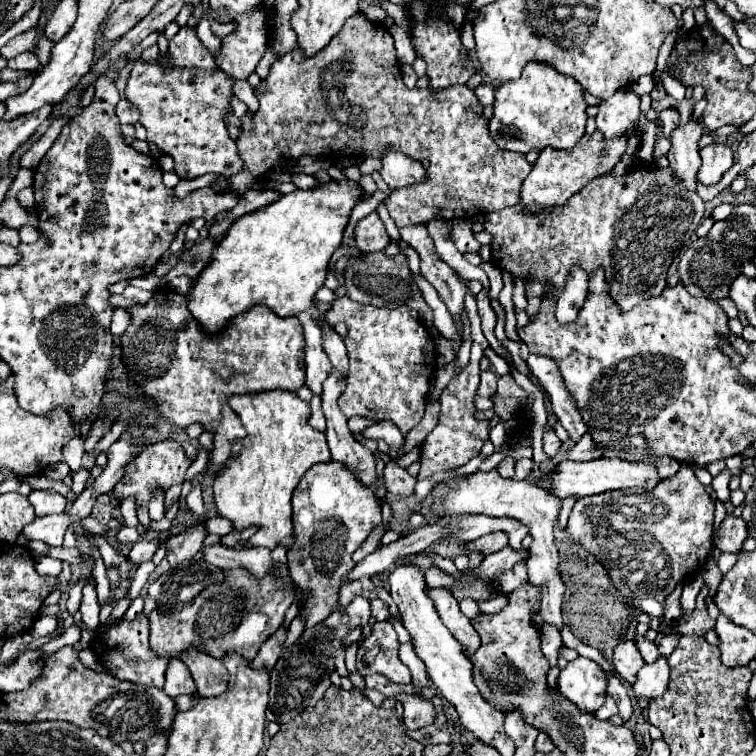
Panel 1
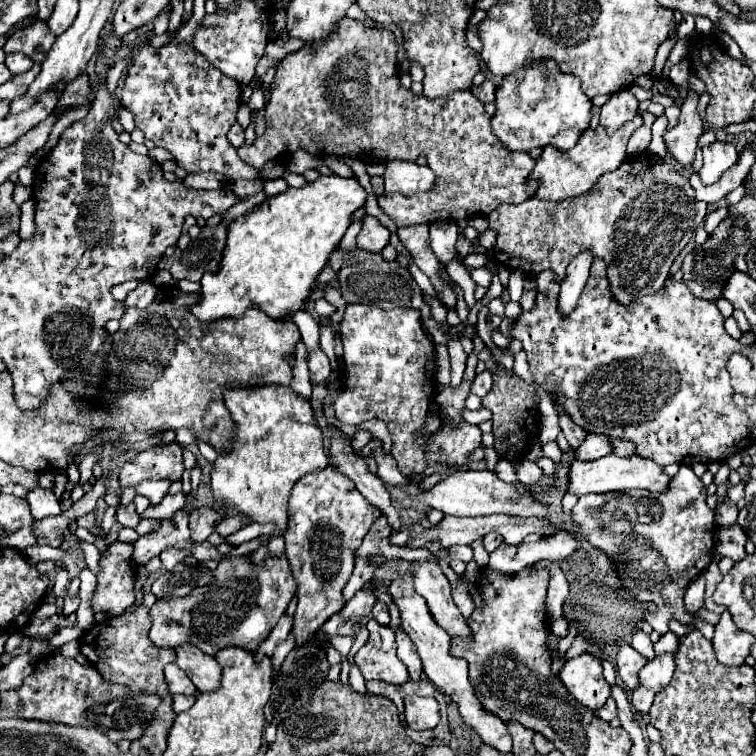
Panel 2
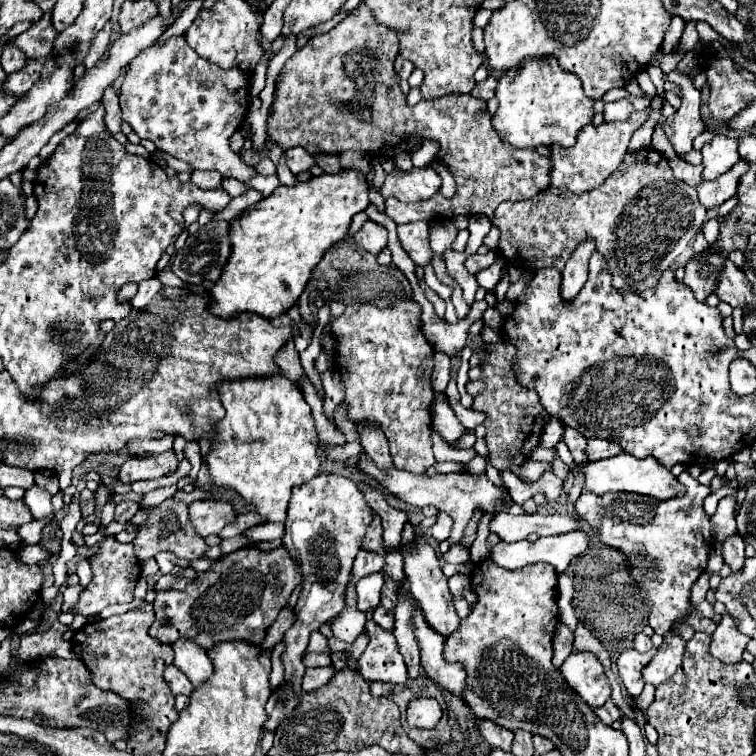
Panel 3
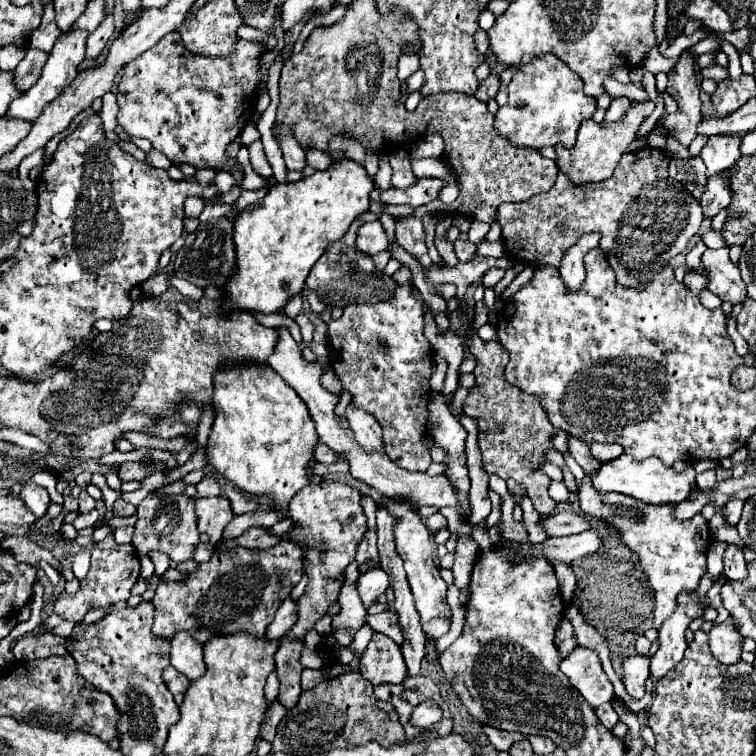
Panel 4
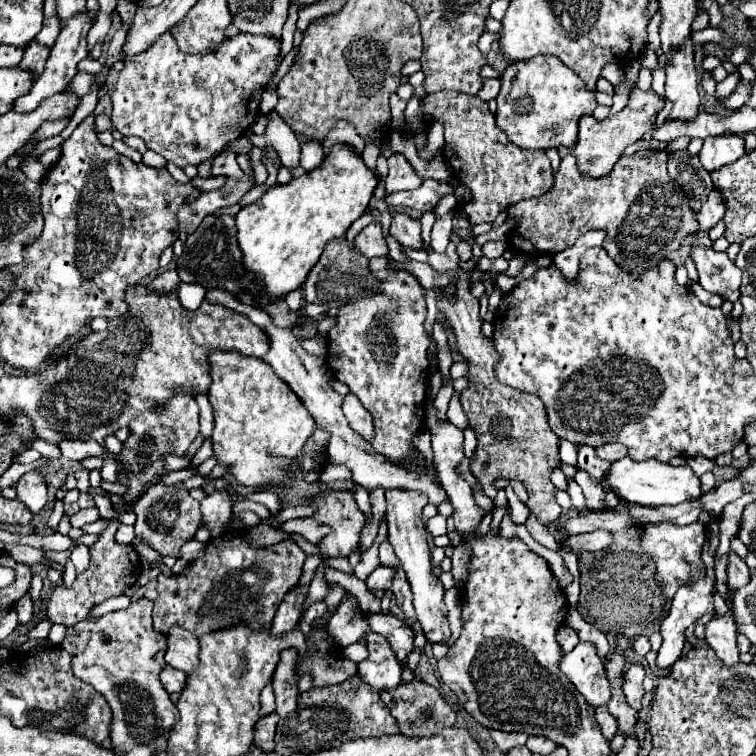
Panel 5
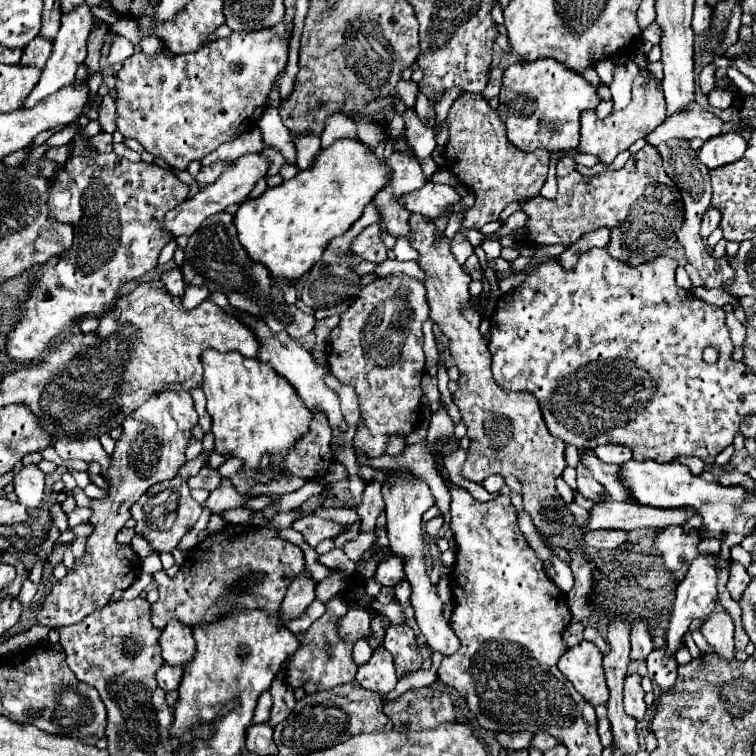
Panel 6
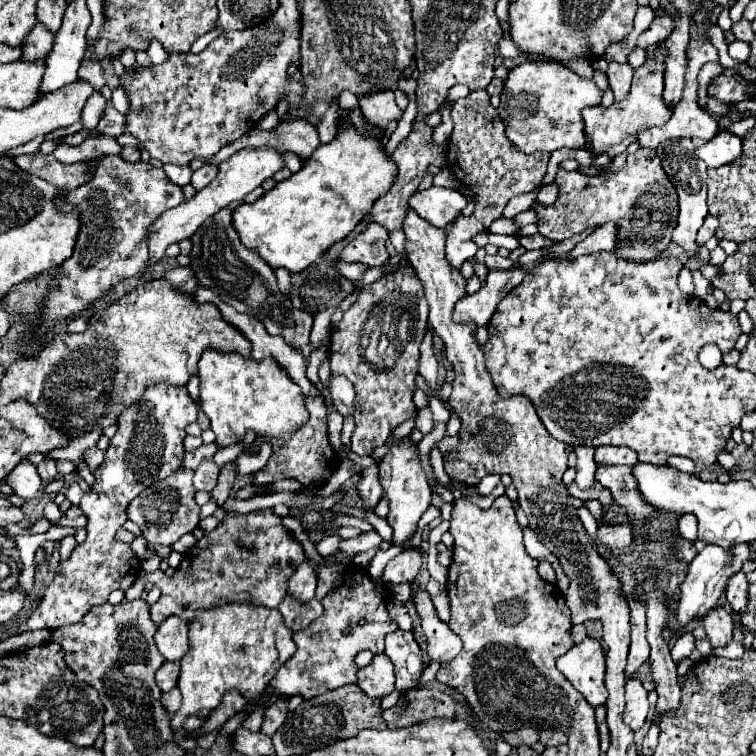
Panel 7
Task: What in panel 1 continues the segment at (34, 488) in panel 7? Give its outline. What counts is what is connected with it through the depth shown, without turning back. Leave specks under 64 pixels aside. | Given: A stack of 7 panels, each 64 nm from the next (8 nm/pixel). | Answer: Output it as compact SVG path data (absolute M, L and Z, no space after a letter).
M34 490L28 496L28 500L34 506L38 516L44 516L44 514L62 514L62 512L66 512L66 502L68 502L66 496L54 492L54 490Z

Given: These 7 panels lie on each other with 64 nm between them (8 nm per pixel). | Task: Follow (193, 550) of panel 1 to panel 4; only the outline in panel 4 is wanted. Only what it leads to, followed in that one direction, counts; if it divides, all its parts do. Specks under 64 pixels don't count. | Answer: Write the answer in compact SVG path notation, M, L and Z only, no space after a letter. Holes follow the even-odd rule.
M226 496L214 498L198 498L196 500L196 516L198 530L210 536L210 542L216 544L222 538L222 530L234 518L230 500ZM150 552L150 558L152 558L154 566L156 566L156 574L158 576L162 576L170 568L170 558L166 554L162 554L162 552Z

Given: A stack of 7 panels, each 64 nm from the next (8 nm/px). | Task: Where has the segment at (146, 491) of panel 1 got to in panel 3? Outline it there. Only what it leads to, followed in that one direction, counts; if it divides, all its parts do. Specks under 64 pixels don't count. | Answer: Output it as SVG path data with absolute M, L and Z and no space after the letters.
M174 450L162 452L162 454L150 454L150 456L138 456L130 458L122 464L118 480L122 484L132 484L136 480L152 480L172 474L178 468L178 458Z

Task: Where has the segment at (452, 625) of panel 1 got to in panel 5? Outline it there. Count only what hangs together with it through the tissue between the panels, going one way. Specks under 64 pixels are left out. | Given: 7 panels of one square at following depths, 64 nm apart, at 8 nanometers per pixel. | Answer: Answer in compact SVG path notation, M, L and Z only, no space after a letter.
M386 492L386 520L388 520L388 540L396 550L396 556L408 576L408 582L414 592L414 608L416 618L428 638L428 642L446 642L450 636L448 616L444 612L444 586L438 580L438 576L432 572L432 556L430 556L430 542L428 542L428 530L422 522L422 508L426 506L426 496L418 492Z

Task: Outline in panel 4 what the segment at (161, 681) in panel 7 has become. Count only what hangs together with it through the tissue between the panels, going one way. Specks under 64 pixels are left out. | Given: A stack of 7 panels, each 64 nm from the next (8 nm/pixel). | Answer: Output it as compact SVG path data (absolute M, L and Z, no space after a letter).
M168 666L164 670L162 678L164 678L164 682L166 682L166 686L168 686L168 690L172 694L184 694L188 690L188 686L190 686L190 680L186 676L182 676L174 666Z

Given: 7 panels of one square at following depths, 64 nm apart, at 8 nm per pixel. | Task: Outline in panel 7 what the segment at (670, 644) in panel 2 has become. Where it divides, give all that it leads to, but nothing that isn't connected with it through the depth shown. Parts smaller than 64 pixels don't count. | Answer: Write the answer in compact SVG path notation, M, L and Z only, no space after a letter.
M638 678L626 680L626 710L624 710L624 720L630 724L632 730L642 728L646 716L648 716L648 700L646 700L646 690Z

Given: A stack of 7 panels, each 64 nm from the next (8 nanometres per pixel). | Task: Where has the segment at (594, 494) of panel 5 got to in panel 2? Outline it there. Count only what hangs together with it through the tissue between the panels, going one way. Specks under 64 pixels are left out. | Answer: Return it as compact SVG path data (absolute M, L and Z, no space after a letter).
M680 466L678 474L670 480L664 492L638 494L638 490L630 490L630 492L608 492L602 496L590 494L578 498L578 504L572 510L572 522L576 530L582 534L582 538L586 538L590 546L602 550L610 558L618 578L624 582L624 588L628 588L628 592L640 602L656 602L658 610L650 614L648 622L656 632L660 634L668 632L668 620L676 618L682 624L696 626L706 640L712 640L714 626L700 619L696 613L686 612L682 596L686 586L690 584L690 578L694 580L712 562L714 530L716 530L714 516L716 512L706 504L706 488L690 466Z

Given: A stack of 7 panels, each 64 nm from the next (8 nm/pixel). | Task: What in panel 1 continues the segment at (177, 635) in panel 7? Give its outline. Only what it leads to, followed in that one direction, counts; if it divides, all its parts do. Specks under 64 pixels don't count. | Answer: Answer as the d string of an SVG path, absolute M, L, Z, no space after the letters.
M186 650L180 658L188 670L192 672L192 678L198 686L198 696L200 698L214 698L224 694L228 688L228 668L224 666L222 660L212 658L206 652L200 650Z

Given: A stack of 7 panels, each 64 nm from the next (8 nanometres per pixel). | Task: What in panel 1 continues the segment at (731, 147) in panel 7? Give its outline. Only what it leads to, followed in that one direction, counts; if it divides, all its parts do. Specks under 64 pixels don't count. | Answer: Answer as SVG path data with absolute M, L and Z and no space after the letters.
M710 144L700 150L702 166L698 172L698 180L704 186L712 186L720 182L724 172L734 164L734 154L726 144Z

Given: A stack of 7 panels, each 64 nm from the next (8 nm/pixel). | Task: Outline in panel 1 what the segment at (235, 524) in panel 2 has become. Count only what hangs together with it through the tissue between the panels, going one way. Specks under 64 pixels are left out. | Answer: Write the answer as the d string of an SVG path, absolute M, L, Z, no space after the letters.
M214 516L214 518L210 518L206 522L206 530L208 530L208 534L224 536L224 534L228 534L232 530L232 522L226 520L226 518L222 518L222 516Z

